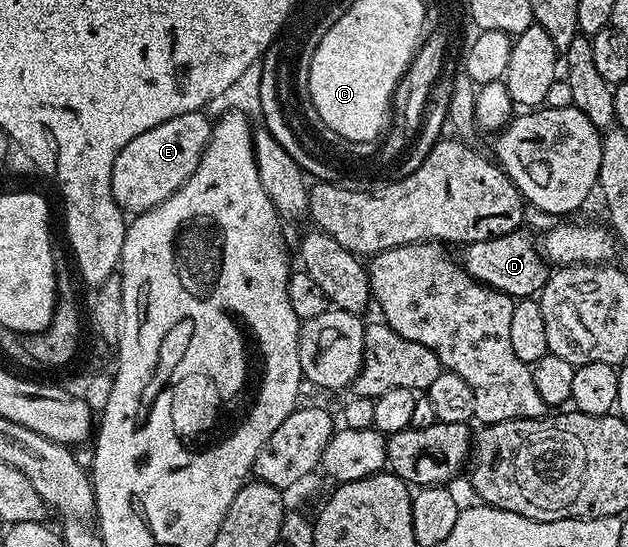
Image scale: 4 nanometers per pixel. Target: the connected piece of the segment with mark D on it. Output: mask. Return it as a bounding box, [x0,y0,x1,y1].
[461,231,549,299]

